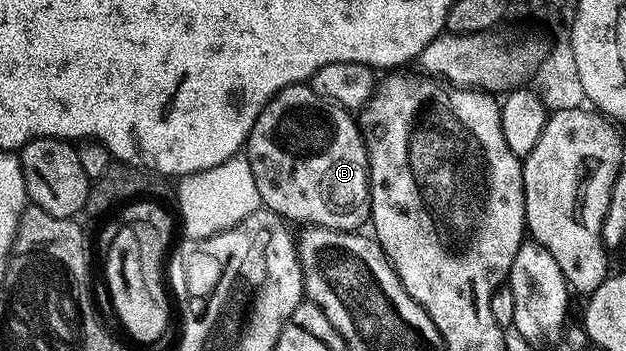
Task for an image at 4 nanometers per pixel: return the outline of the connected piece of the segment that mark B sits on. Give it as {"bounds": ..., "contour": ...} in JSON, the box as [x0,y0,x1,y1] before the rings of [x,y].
{"bounds":[247,84,371,232],"contour":[[[293,84],[289,88],[282,88],[276,96],[270,99],[269,103],[257,116],[253,123],[253,129],[249,132],[247,141],[247,159],[251,166],[251,174],[255,174],[255,186],[259,186],[262,205],[270,212],[276,212],[278,216],[286,221],[298,220],[301,226],[316,226],[318,228],[333,228],[336,232],[356,232],[366,227],[371,216],[369,207],[369,149],[365,147],[365,138],[356,119],[353,120],[346,109],[338,104],[332,104],[319,94],[313,92],[312,87],[305,84]]]}

